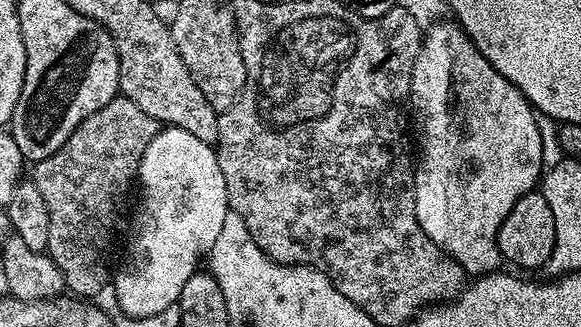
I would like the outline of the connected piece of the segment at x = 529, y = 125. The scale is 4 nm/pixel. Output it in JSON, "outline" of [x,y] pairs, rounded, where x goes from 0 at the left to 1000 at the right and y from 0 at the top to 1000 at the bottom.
{"outline":[[[757,58],[740,80],[728,104],[728,147],[721,153],[718,168],[718,193],[711,193],[711,229],[707,232],[707,291],[704,300],[704,333],[709,349],[714,346],[721,361],[713,361],[711,382],[721,391],[721,419],[718,407],[718,480],[719,492],[714,508],[714,654],[718,657],[718,682],[725,682],[725,706],[731,706],[731,719],[738,719],[738,731],[745,731],[745,743],[752,743],[752,755],[759,755],[764,768],[776,777],[776,789],[795,817],[799,835],[806,841],[824,841],[830,835],[849,835],[861,820],[862,789],[859,780],[859,746],[855,743],[854,719],[859,713],[862,682],[869,682],[869,670],[876,657],[876,645],[883,645],[883,621],[890,621],[890,609],[897,609],[897,596],[916,587],[929,563],[931,532],[936,526],[938,508],[933,486],[933,407],[928,398],[928,367],[923,336],[917,330],[912,309],[897,275],[886,263],[876,242],[869,242],[869,229],[862,229],[862,217],[855,217],[849,205],[849,193],[842,193],[842,180],[835,180],[835,168],[828,168],[824,141],[818,138],[804,116],[804,98],[792,83],[781,61]]]}

